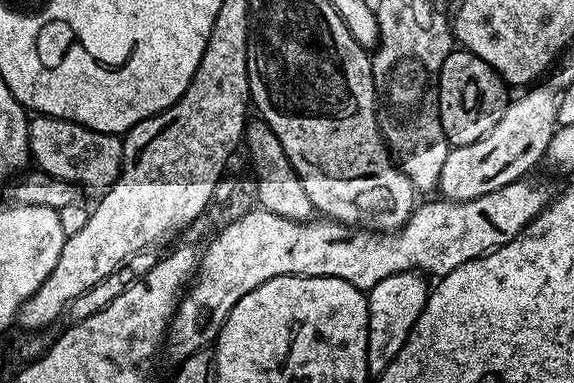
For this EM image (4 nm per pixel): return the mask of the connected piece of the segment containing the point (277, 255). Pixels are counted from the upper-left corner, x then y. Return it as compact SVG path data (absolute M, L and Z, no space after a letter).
M519 178L498 188L498 192L486 192L486 196L465 202L421 201L408 221L391 232L345 226L323 216L295 222L259 208L248 210L226 223L205 248L204 255L199 255L198 269L168 327L167 345L172 345L176 360L211 347L234 304L246 292L254 292L258 284L274 280L274 276L330 276L346 280L365 292L372 290L378 280L407 270L444 278L454 268L514 240L544 211L550 201L547 184L528 181L532 180Z

